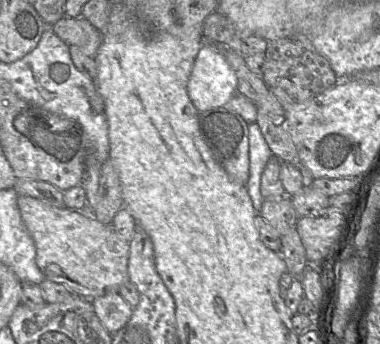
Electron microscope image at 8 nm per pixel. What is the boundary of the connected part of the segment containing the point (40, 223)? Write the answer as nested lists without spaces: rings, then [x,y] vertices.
[[[19,195],[17,205],[22,221],[36,246],[36,263],[46,279],[62,284],[74,294],[85,299],[95,299],[119,287],[129,280],[128,263],[130,245],[113,229],[112,223],[105,225],[95,217],[83,214],[83,210],[56,207],[30,196]]]

